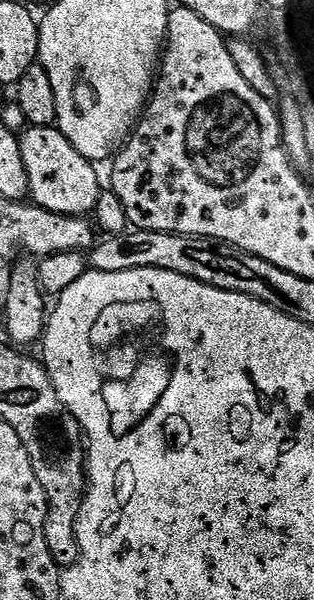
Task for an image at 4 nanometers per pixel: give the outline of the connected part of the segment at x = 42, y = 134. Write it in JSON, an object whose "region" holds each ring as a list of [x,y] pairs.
{"region":[[[34,125],[26,128],[19,140],[32,204],[68,217],[85,217],[94,212],[96,201],[103,190],[103,184],[97,178],[98,166],[79,155],[79,151],[71,147],[60,129],[53,125]]]}

